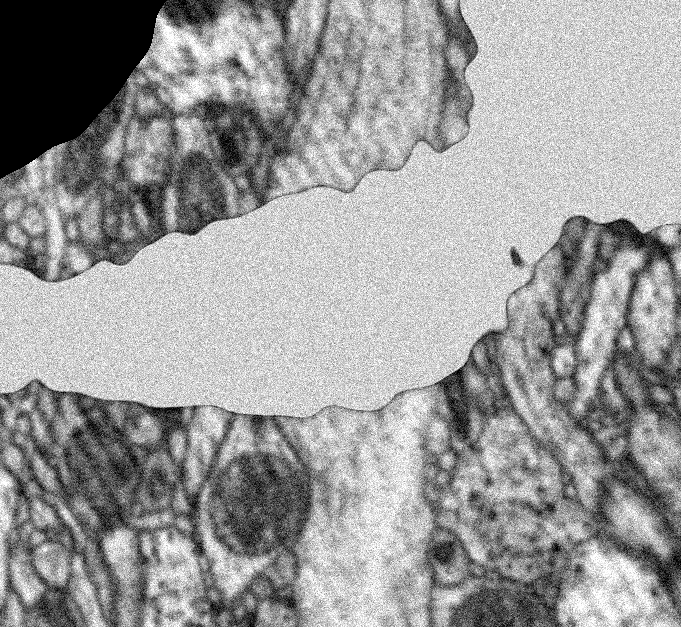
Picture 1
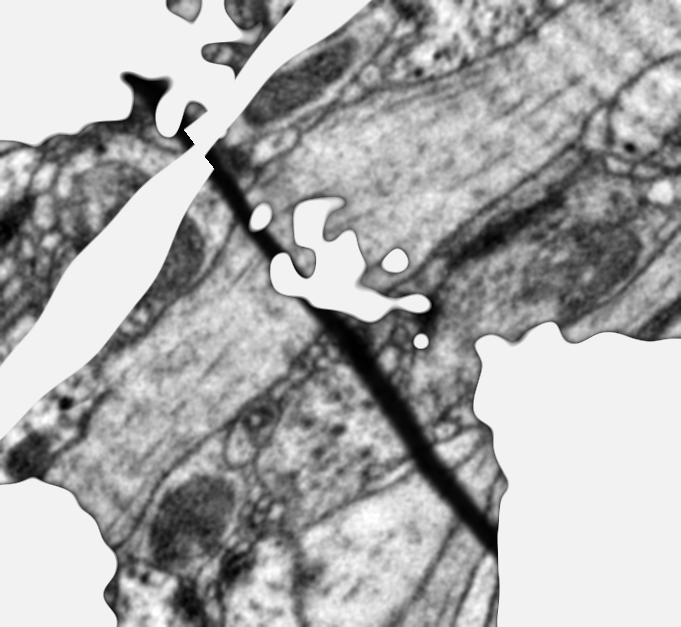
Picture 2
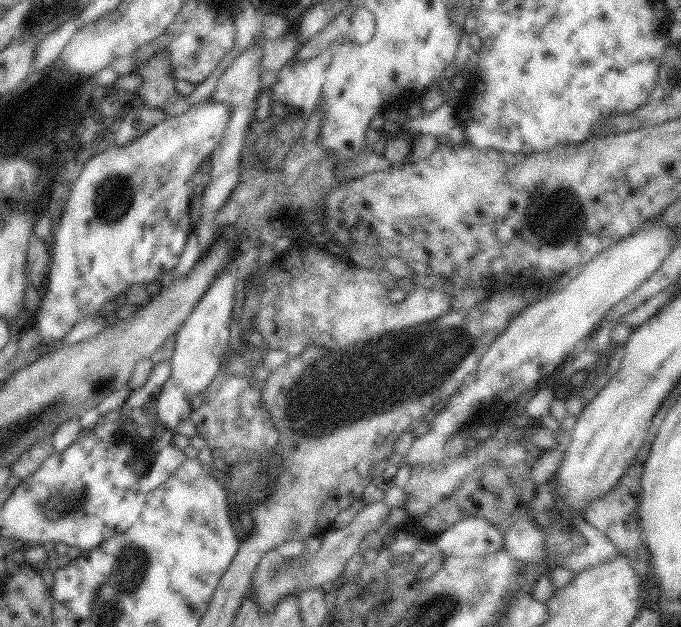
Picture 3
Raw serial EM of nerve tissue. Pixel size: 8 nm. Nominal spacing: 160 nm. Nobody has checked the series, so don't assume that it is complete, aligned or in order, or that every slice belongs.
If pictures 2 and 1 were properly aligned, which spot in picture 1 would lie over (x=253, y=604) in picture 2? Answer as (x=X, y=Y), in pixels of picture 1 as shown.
(x=607, y=625)

